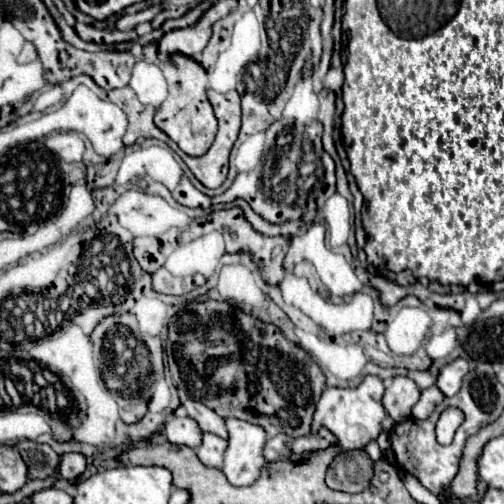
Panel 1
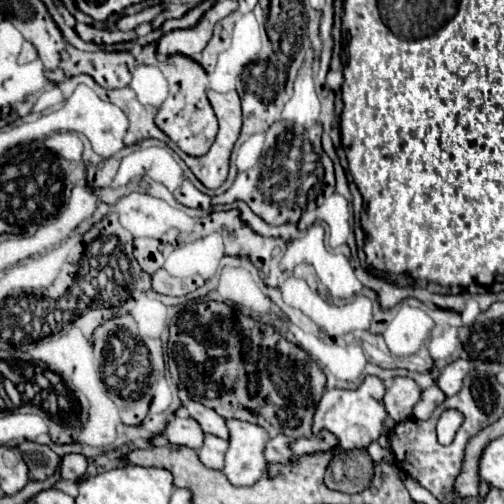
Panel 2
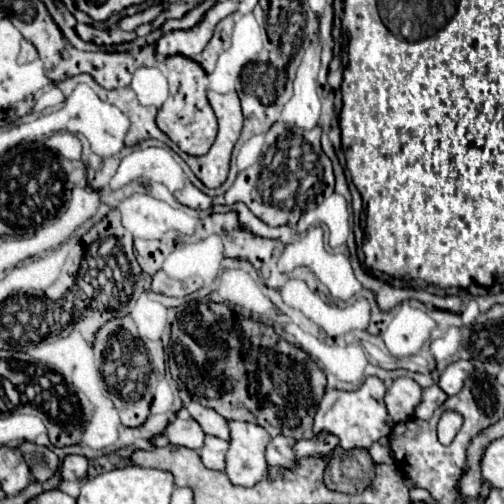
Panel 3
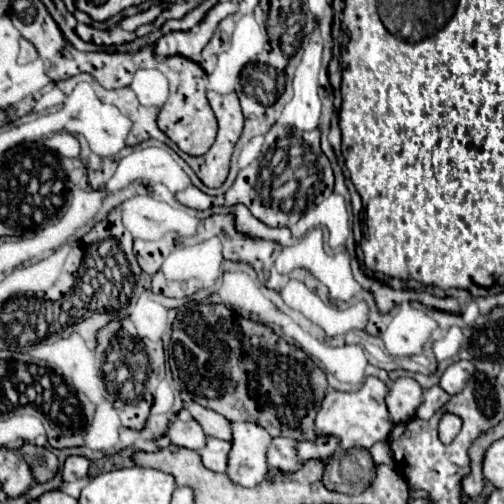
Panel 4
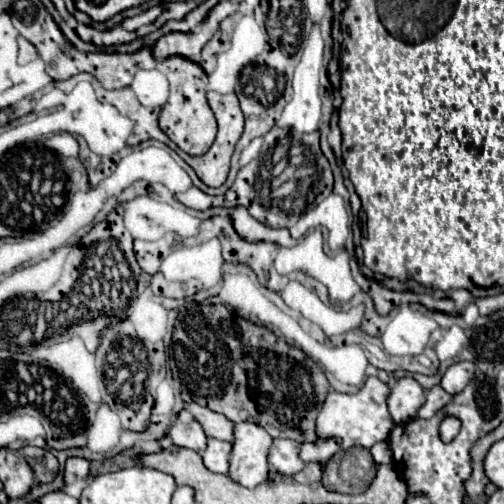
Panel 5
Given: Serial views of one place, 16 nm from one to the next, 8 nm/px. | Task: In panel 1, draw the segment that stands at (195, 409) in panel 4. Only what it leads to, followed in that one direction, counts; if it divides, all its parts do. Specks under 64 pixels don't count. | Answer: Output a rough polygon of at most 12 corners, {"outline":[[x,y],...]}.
{"outline":[[186,402],[188,416],[204,432],[228,438],[224,418],[204,404]]}

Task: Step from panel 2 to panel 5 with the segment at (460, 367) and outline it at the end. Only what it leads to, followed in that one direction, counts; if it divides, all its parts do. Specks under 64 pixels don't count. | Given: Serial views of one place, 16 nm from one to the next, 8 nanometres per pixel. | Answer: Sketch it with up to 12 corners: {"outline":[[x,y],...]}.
{"outline":[[472,362],[452,364],[440,386],[460,394],[476,374]]}

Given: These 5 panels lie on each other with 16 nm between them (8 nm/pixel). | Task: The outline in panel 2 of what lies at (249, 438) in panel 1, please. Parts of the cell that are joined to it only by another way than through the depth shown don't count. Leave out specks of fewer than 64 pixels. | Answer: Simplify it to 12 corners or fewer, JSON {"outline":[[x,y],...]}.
{"outline":[[228,420],[224,474],[252,486],[266,472],[268,432]]}

